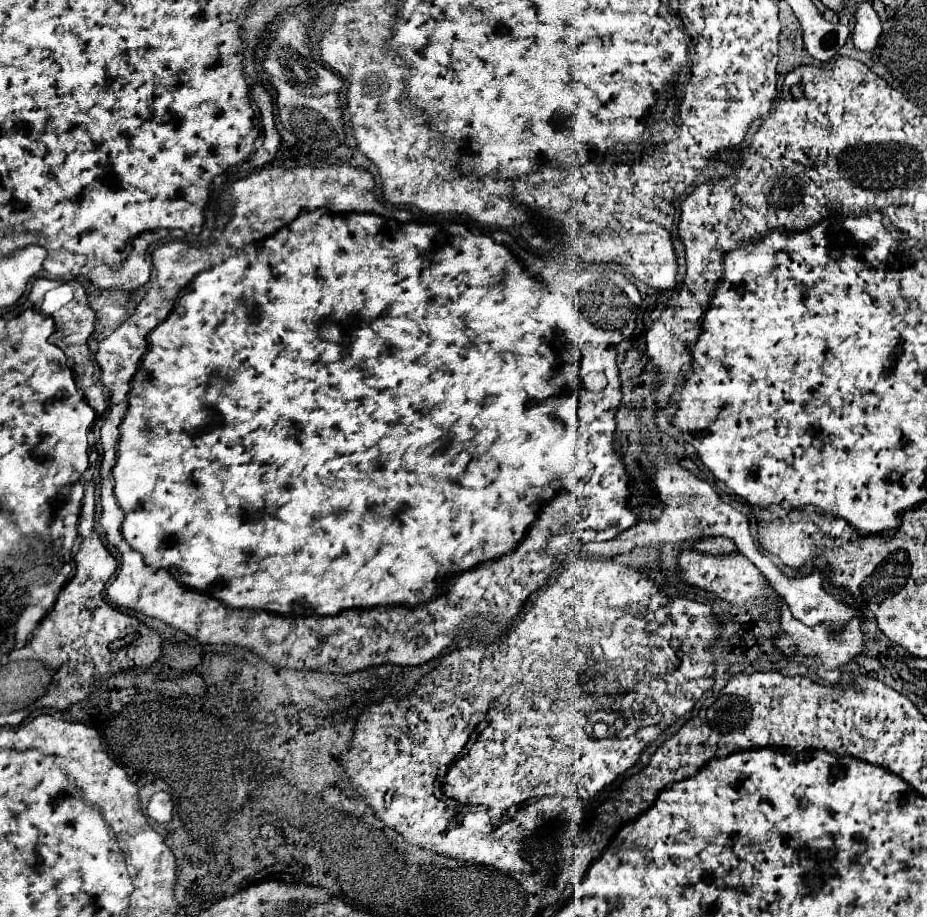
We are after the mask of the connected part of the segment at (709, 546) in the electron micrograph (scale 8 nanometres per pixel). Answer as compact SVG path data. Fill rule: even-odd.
M704 537L692 545L692 549L710 555L732 555L736 553L736 543L728 537Z

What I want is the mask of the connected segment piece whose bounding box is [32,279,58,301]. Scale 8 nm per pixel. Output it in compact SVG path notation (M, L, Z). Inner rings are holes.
M36 279L32 285L32 293L36 295L36 299L40 301L44 297L44 293L52 287L58 287L58 281L50 281L50 279Z

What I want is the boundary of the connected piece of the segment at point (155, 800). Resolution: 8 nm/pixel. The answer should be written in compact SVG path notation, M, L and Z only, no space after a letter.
M156 793L150 799L146 813L158 823L168 823L172 819L172 813L174 813L174 803L172 803L170 795L168 793Z

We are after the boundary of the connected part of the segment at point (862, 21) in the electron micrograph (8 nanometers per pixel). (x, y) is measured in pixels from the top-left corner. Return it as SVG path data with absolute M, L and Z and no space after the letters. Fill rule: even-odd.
M860 3L856 9L856 31L852 35L854 47L862 51L872 51L882 35L882 23L870 3Z

